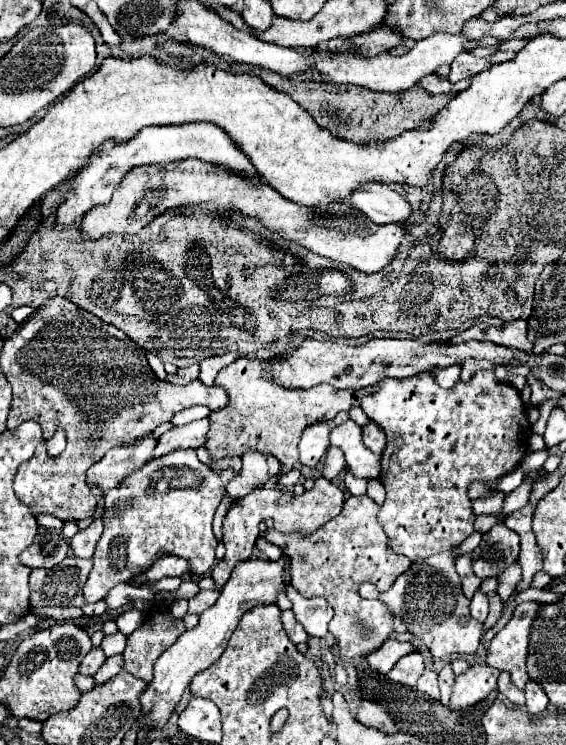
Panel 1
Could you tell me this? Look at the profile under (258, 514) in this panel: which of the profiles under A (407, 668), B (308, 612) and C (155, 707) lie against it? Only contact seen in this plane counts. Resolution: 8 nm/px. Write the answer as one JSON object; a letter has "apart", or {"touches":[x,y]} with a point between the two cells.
{"A":"apart","B":"apart","C":{"touches":[232,569]}}

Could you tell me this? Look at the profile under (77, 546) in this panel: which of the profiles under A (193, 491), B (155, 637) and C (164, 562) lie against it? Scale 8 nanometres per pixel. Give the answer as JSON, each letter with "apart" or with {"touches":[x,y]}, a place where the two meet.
{"A":{"touches":[98,539]},"B":"apart","C":"apart"}

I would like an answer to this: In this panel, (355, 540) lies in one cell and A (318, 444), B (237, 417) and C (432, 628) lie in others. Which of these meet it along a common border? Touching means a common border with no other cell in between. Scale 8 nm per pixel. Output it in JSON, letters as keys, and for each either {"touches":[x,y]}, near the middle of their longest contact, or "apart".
{"A":"apart","B":"apart","C":{"touches":[382,591]}}

